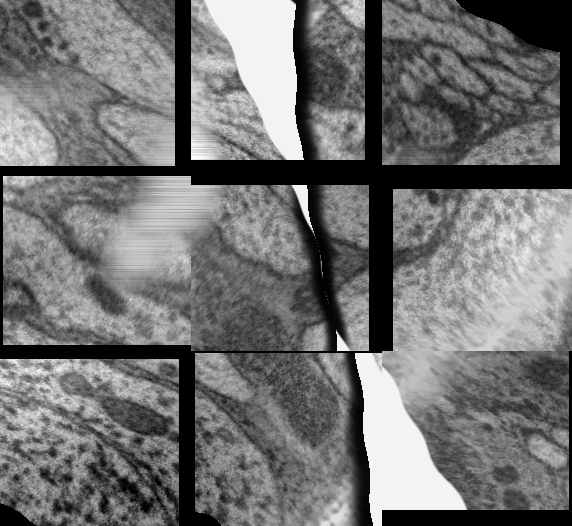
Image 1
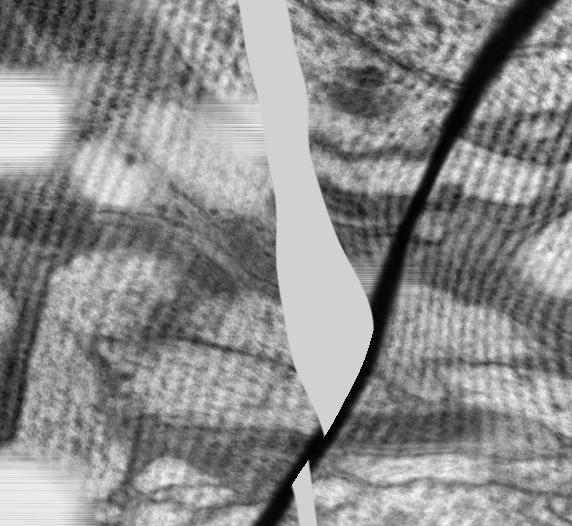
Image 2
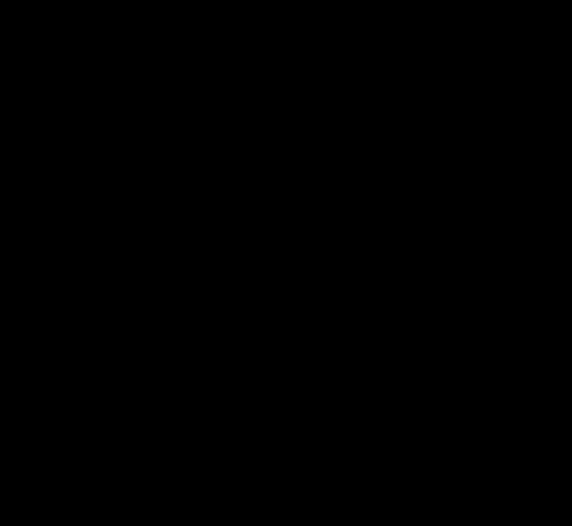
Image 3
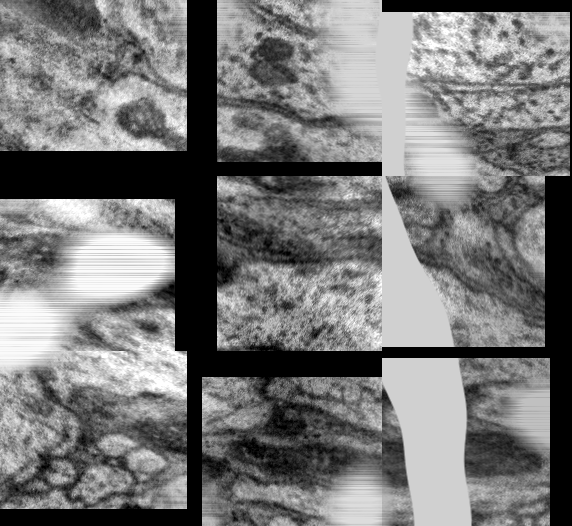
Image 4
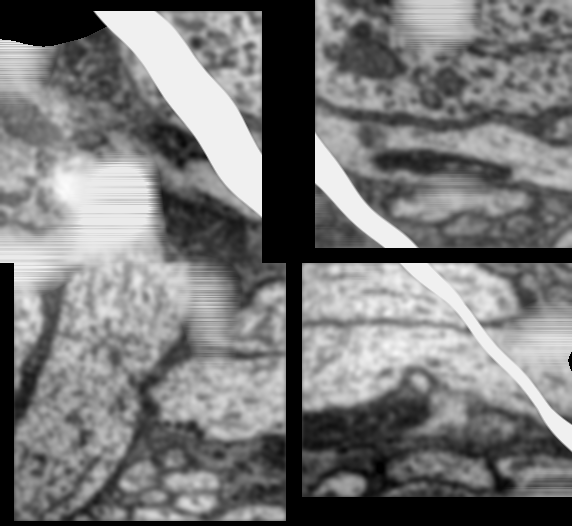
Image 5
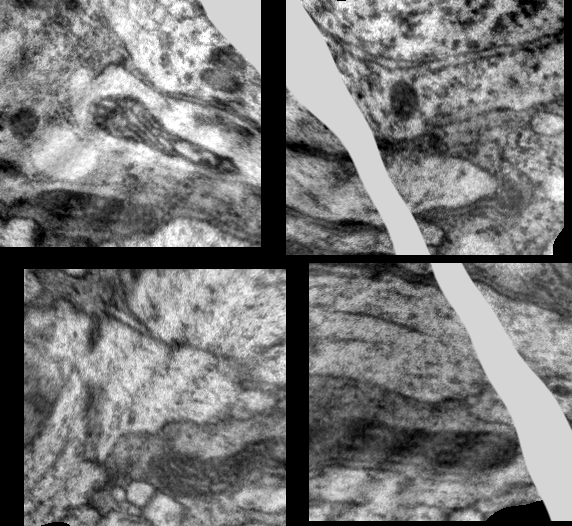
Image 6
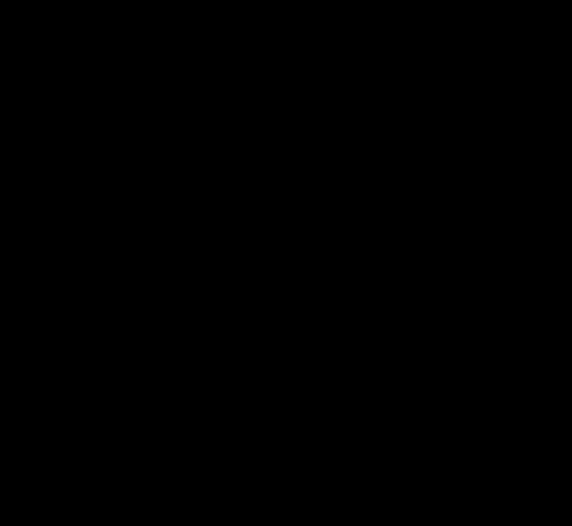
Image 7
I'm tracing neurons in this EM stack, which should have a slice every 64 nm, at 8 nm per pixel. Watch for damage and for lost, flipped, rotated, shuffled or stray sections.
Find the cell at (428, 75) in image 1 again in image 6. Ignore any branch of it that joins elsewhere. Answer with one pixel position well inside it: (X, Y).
(167, 515)

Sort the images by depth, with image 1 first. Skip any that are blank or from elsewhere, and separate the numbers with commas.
1, 5, 2, 4, 6

